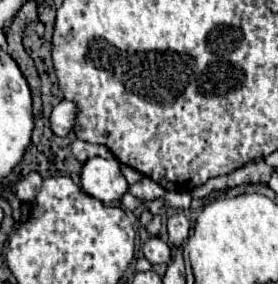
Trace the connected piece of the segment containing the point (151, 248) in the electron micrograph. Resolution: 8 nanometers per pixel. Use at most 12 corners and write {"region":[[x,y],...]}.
{"region":[[153,237],[145,243],[145,257],[155,263],[171,261],[171,247]]}

